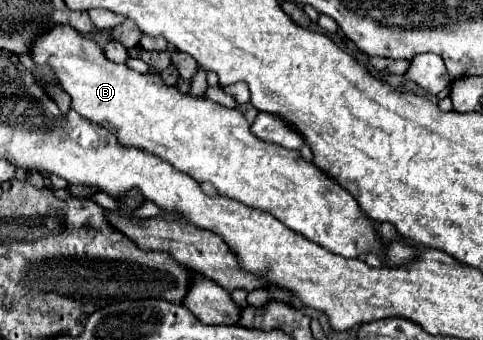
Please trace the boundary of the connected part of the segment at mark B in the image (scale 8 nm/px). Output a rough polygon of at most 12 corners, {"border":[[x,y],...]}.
{"border":[[32,46],[76,110],[344,258],[404,266],[356,200],[238,108],[104,60]]}

